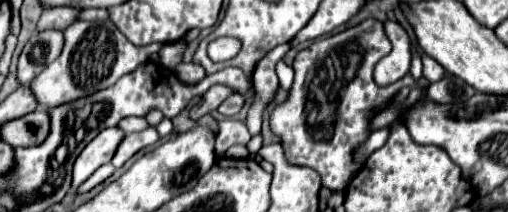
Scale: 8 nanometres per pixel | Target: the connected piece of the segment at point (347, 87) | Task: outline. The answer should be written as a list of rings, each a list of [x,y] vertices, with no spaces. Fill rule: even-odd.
[[[366,19],[356,27],[326,39],[314,41],[302,49],[294,59],[294,83],[288,99],[274,107],[270,113],[270,129],[280,137],[284,155],[292,165],[306,165],[320,173],[322,185],[332,191],[348,187],[352,177],[362,169],[354,161],[354,151],[370,137],[370,123],[374,109],[388,103],[404,85],[416,85],[408,73],[408,83],[392,83],[380,87],[374,83],[374,65],[392,49],[386,37],[384,23]]]

